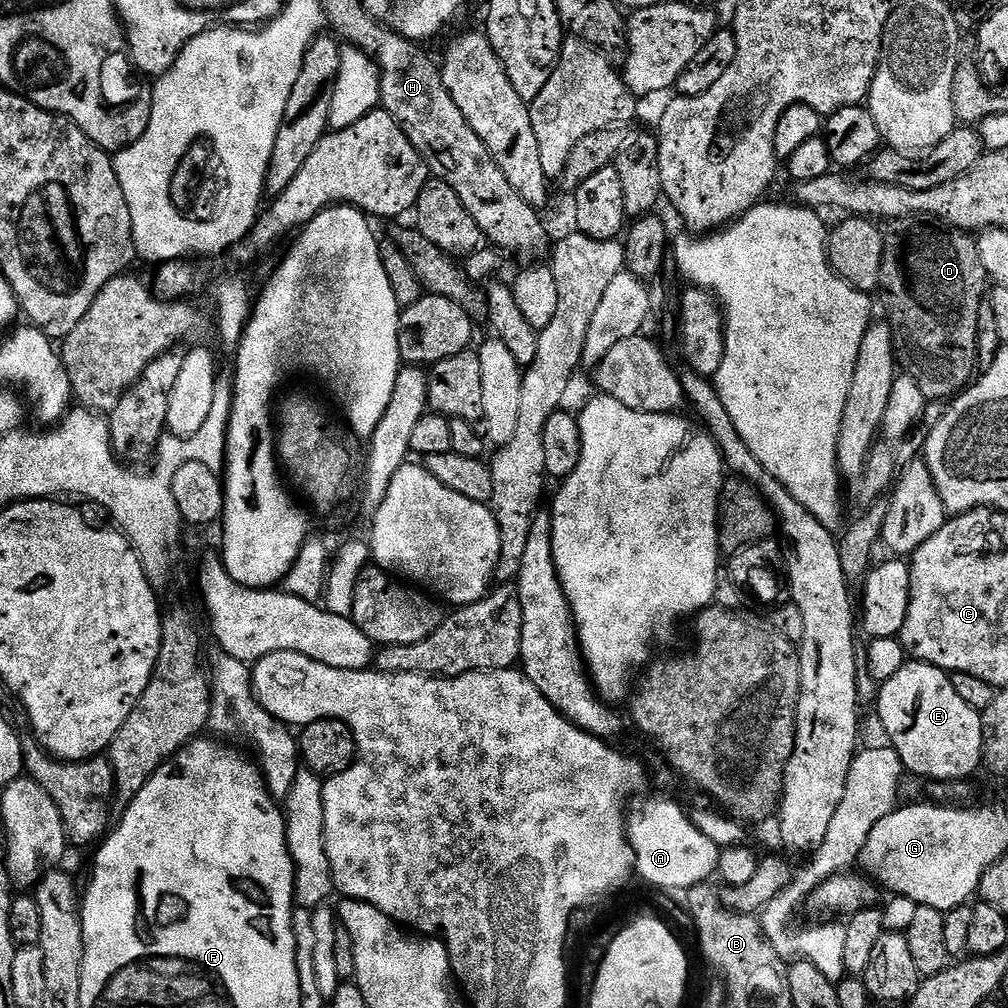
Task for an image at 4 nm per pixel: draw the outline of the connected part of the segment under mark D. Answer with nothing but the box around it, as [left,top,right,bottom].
[880,214,990,402]

